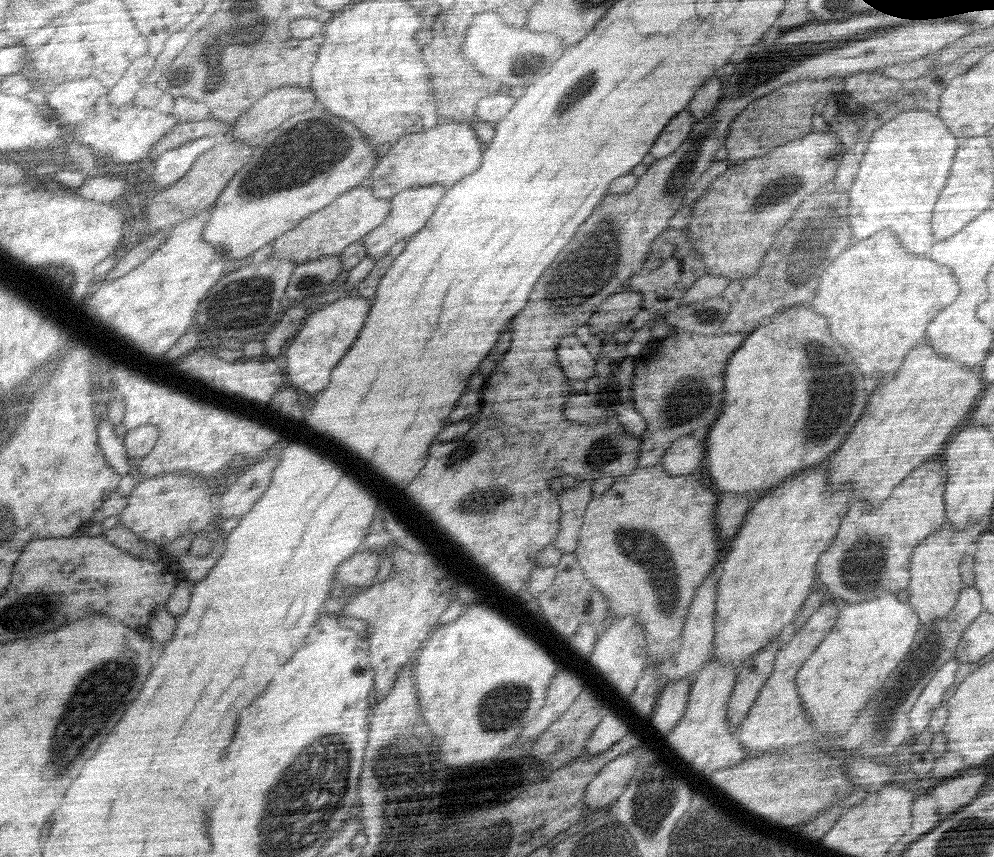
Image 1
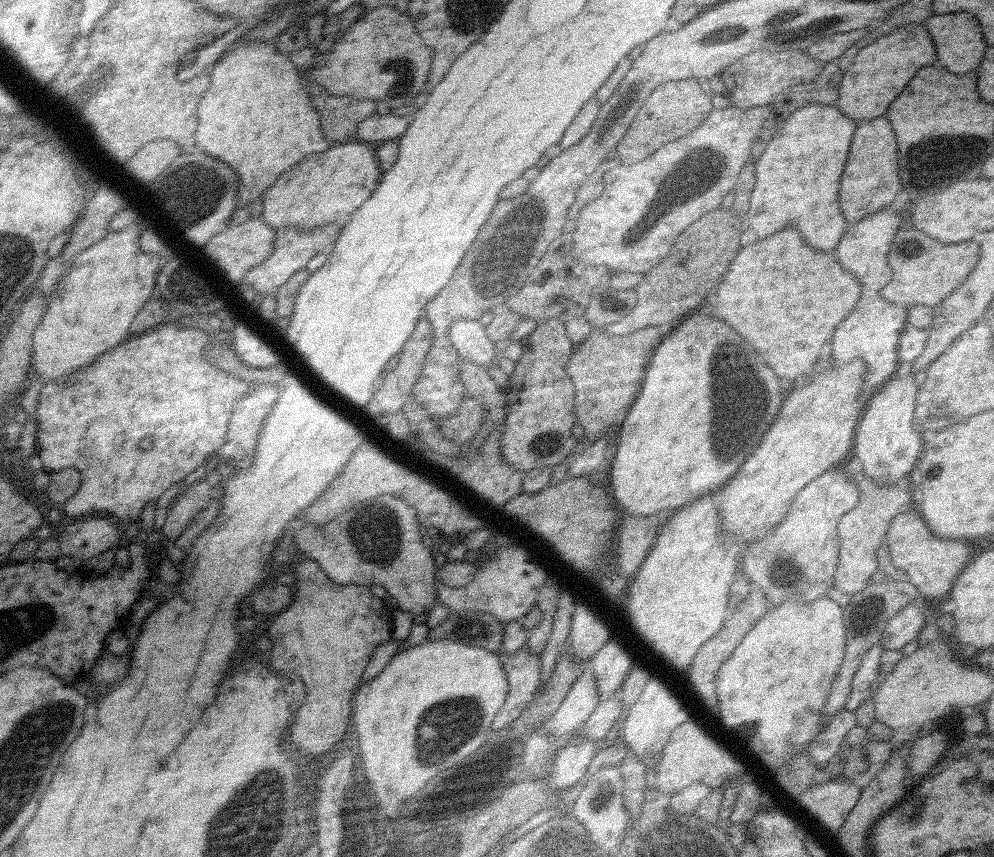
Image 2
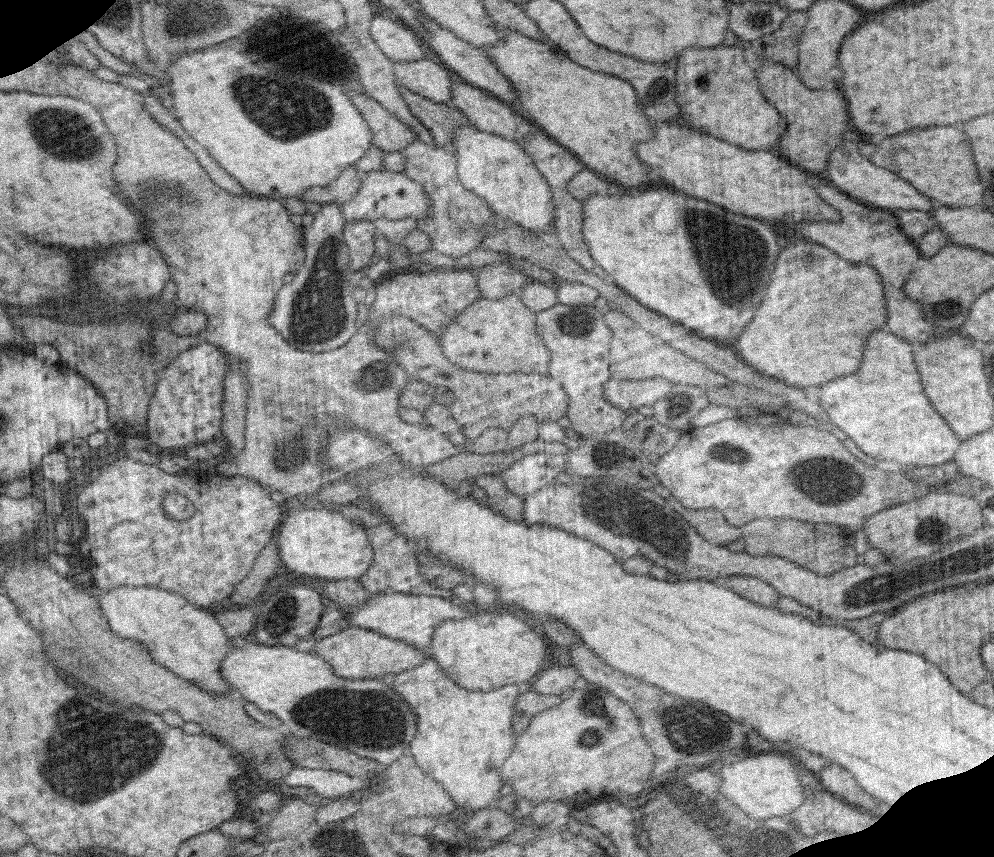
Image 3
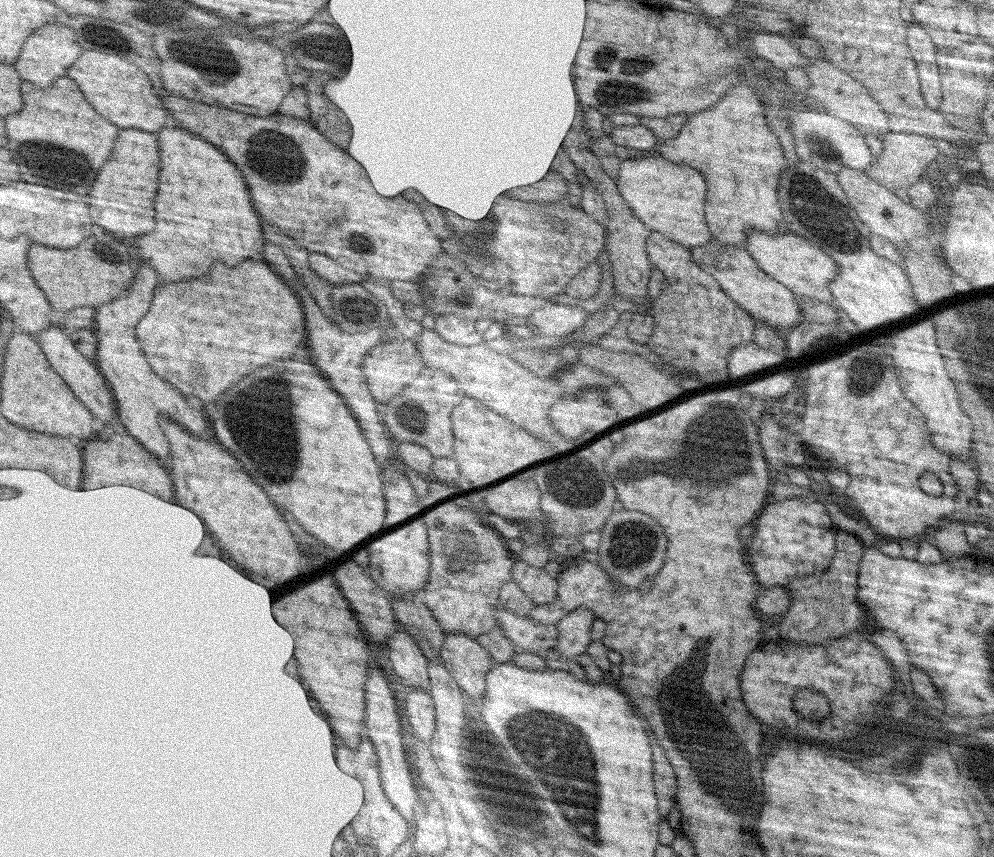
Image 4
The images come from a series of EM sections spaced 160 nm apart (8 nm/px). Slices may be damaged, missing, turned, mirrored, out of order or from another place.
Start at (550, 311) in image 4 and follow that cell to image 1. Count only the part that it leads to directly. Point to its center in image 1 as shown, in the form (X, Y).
(579, 364)

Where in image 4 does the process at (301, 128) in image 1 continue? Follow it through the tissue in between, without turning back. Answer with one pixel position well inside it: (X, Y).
(875, 295)

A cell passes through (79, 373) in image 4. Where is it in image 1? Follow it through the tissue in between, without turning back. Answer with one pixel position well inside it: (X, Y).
(975, 467)

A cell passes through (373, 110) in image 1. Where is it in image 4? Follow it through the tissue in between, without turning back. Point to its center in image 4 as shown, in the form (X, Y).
(730, 144)

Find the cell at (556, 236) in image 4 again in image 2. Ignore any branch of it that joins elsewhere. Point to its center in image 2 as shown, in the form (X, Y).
(523, 228)

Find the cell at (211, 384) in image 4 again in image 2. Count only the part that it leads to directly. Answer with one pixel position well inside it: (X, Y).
(788, 300)

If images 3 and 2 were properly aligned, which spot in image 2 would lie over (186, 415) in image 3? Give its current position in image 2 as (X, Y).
(205, 524)

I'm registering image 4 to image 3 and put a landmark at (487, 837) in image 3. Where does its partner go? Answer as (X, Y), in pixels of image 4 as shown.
(758, 28)

